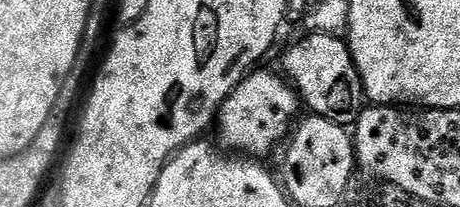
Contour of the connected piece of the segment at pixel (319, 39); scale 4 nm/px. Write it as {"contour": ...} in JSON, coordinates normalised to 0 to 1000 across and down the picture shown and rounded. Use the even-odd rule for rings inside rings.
{"contour":[[[689,155],[661,174],[663,188],[641,213],[615,275],[617,367],[643,430],[665,522],[678,551],[702,560],[728,599],[748,614],[774,599],[778,565],[793,517],[791,440],[785,377],[778,362],[776,319],[770,314],[767,266],[759,246],[757,213],[739,179]]]}

